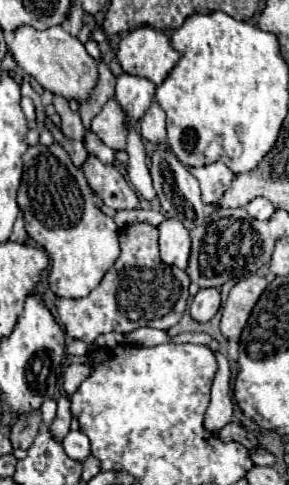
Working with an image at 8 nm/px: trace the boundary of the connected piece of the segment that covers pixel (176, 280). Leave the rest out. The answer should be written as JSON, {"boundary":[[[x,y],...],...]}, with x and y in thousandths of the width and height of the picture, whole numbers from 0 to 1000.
{"boundary":[[[471,458],[408,478],[415,528],[374,553],[353,581],[277,619],[194,614],[194,639],[221,685],[242,697],[318,709],[346,689],[415,685],[443,689],[484,672],[581,680],[623,664],[644,623],[657,573],[637,557],[595,553],[554,536],[547,524],[547,470],[526,462]]]}

